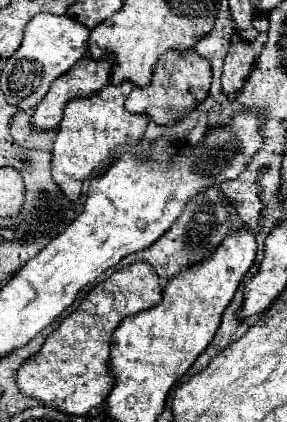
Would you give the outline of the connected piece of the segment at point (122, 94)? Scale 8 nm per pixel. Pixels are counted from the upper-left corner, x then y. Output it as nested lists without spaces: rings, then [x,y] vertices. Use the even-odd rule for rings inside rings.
[[[122,81],[122,85],[106,85],[90,97],[72,99],[64,109],[64,119],[58,127],[58,135],[52,149],[52,179],[62,187],[70,201],[78,201],[84,179],[110,155],[114,147],[136,147],[148,125],[146,115],[132,115],[124,109],[124,101],[134,85]]]

